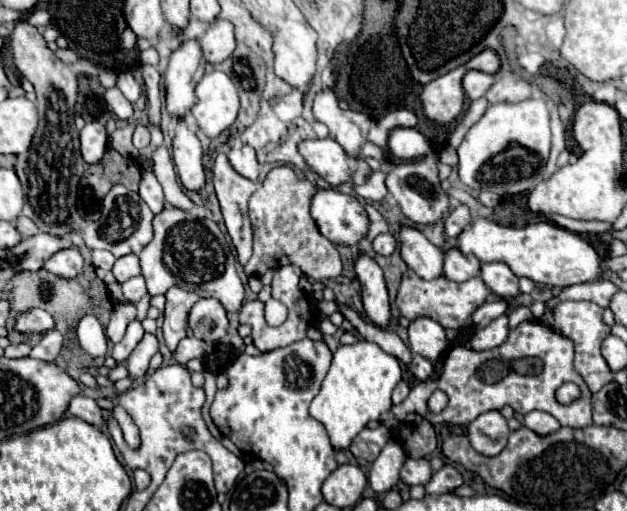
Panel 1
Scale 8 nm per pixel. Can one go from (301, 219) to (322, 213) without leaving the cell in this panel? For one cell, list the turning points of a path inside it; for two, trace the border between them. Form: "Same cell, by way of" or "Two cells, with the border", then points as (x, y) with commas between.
Two cells, with the border (318, 188), (315, 195), (311, 198), (310, 213), (313, 220), (317, 223), (321, 234), (337, 247)

